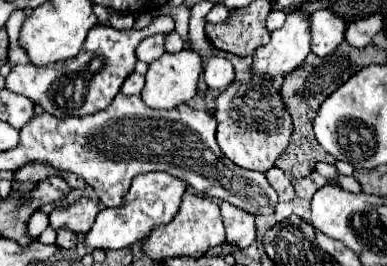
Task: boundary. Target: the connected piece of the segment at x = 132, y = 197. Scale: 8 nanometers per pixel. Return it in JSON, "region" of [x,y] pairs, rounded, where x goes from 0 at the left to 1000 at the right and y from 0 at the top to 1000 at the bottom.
{"region":[[[377,647],[351,662],[336,692],[331,729],[320,737],[320,767],[305,782],[264,782],[258,812],[248,812],[233,872],[212,880],[207,902],[233,932],[331,932],[346,910],[362,910],[398,850],[434,842],[465,782],[465,744],[481,722],[475,677],[434,654],[434,647]]]}

